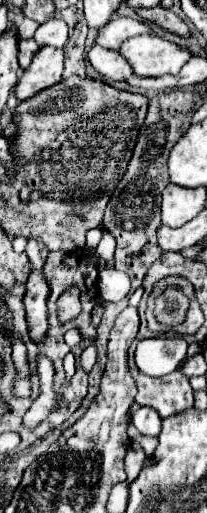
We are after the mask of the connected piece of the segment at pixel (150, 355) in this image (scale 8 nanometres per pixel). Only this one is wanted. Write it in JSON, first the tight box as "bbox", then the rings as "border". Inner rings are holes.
{"bbox":[136,336,188,376],"border":[[[156,336],[138,342],[136,366],[142,374],[164,376],[170,374],[186,358],[188,344],[178,336]]]}

